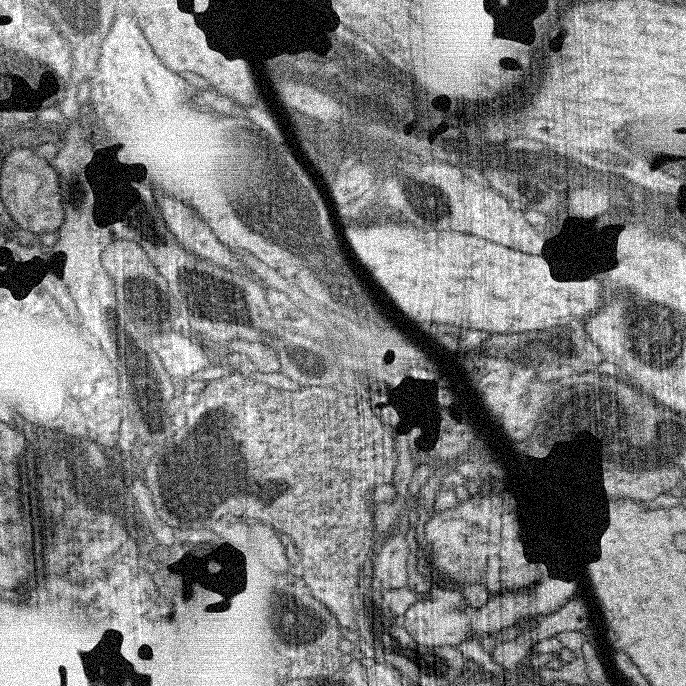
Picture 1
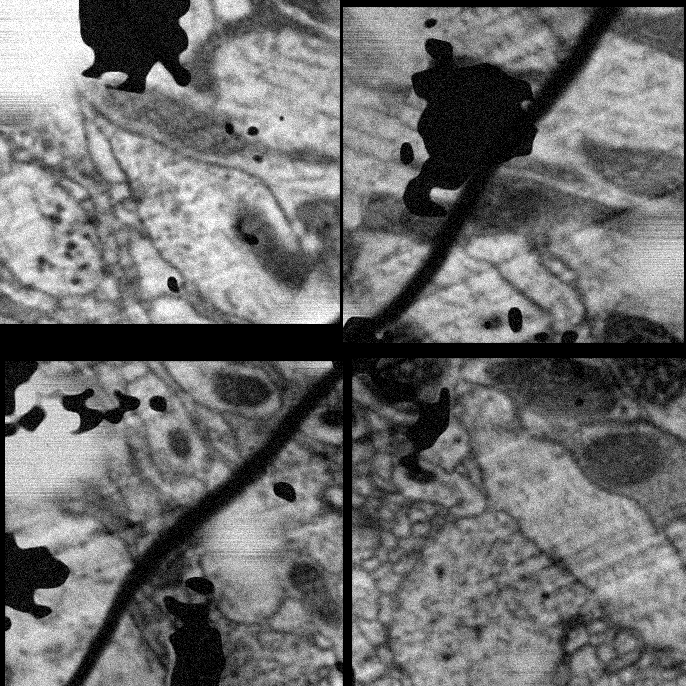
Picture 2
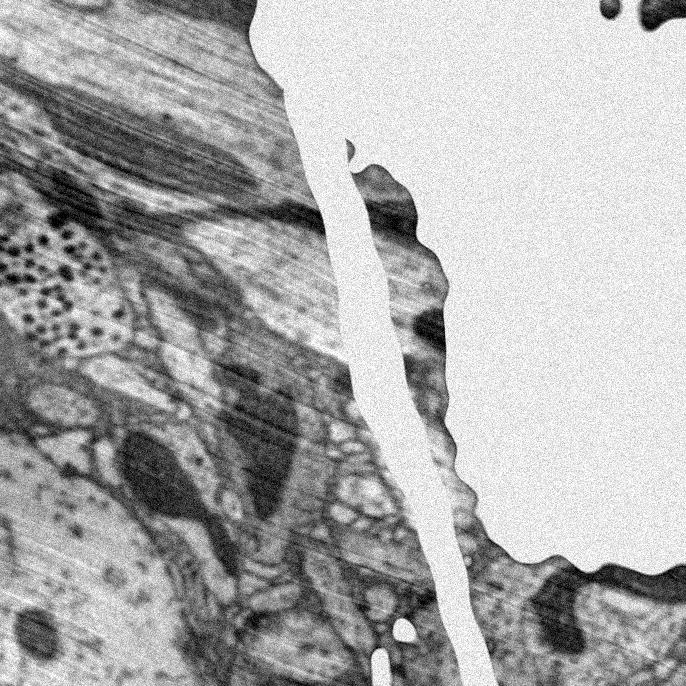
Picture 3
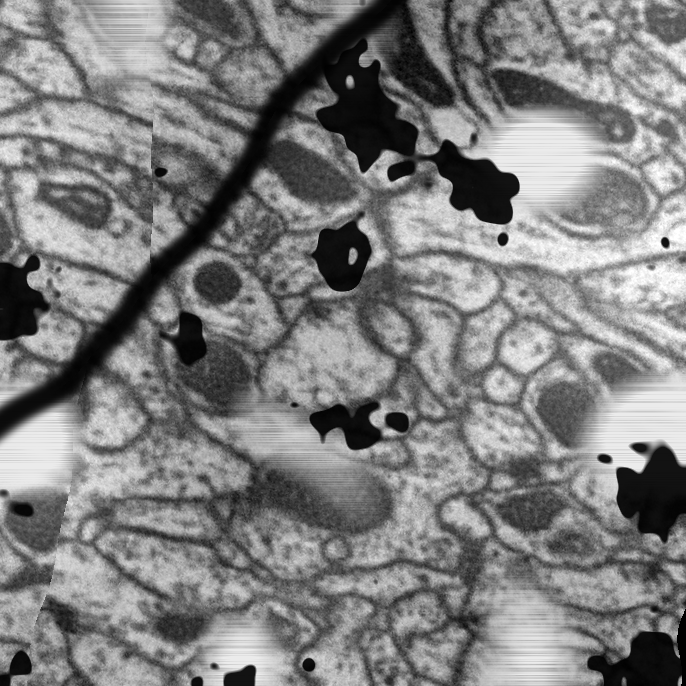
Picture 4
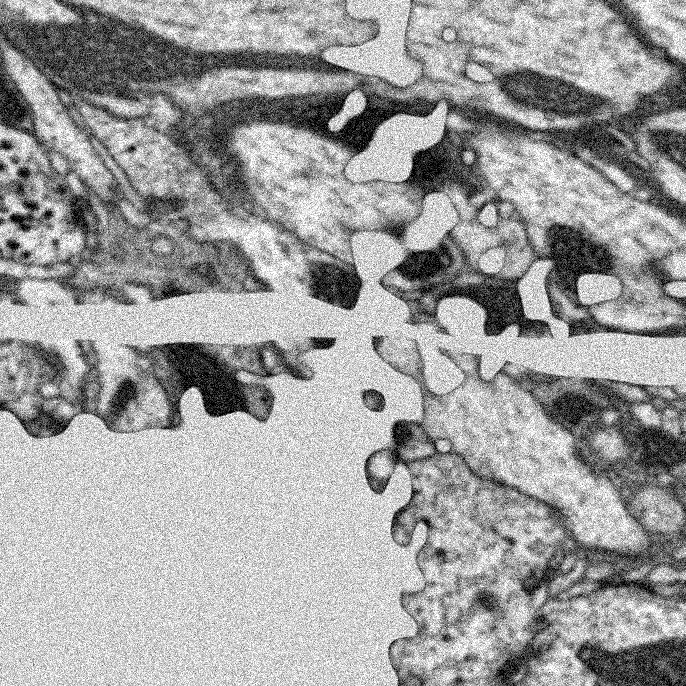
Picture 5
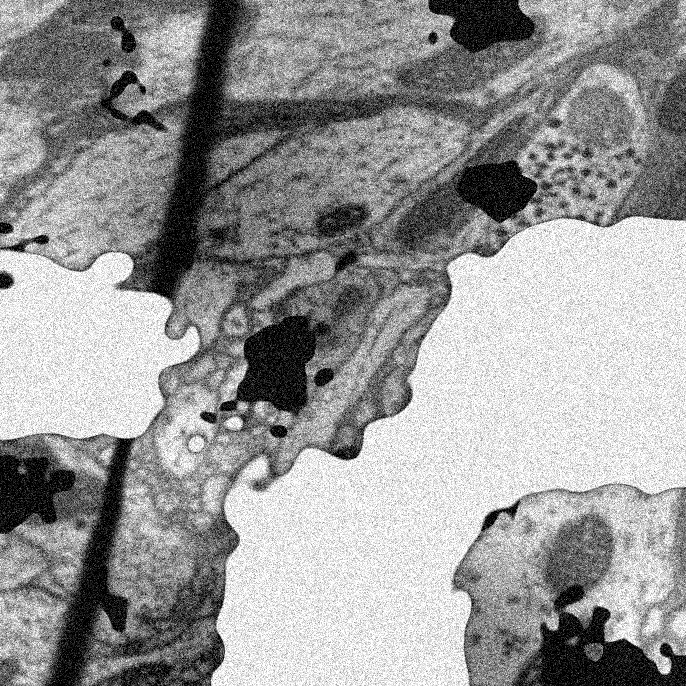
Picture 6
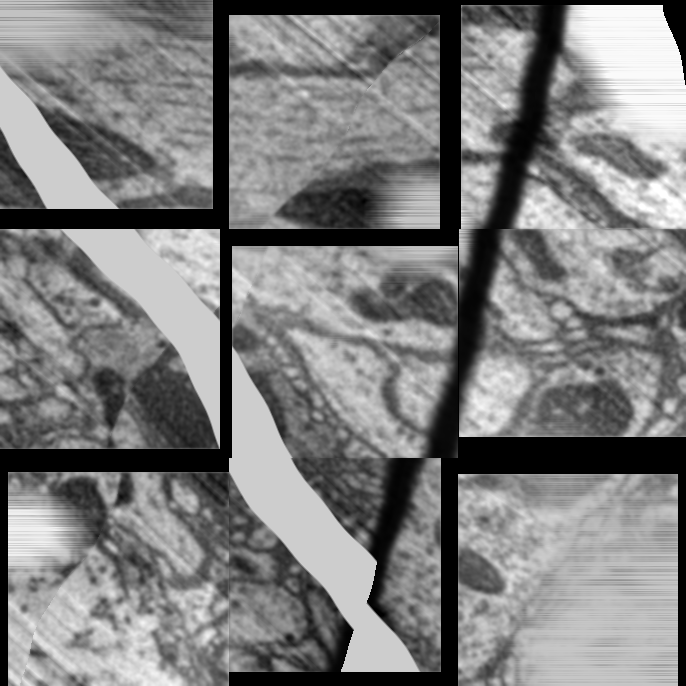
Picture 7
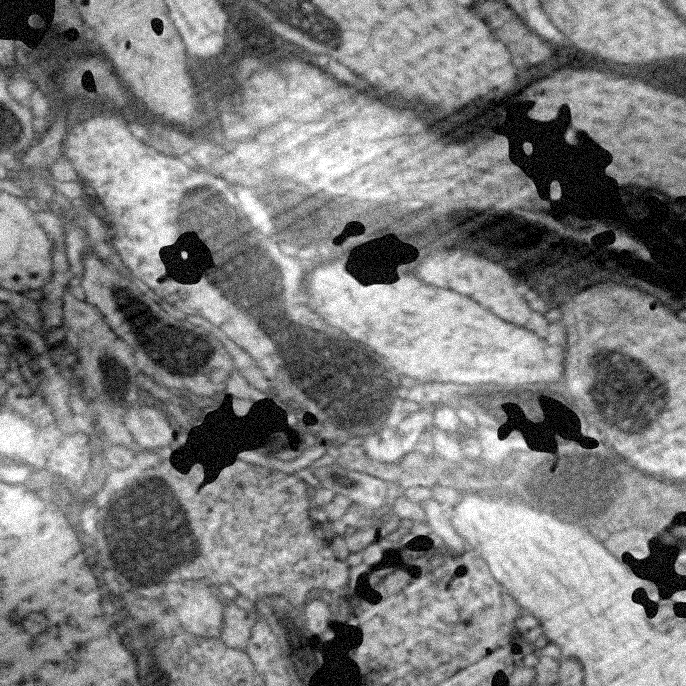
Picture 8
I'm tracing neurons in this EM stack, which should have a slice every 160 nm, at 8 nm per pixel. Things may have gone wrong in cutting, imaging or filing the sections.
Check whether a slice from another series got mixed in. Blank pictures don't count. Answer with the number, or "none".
4

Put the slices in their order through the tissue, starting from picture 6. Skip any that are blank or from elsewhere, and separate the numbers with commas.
6, 3, 7, 5, 2, 8, 1

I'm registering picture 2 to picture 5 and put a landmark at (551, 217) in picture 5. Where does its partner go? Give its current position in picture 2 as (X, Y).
(599, 291)

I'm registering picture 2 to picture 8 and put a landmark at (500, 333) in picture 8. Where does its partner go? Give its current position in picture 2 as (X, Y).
(530, 301)

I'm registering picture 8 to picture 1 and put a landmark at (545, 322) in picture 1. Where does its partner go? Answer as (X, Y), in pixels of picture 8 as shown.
(540, 386)

